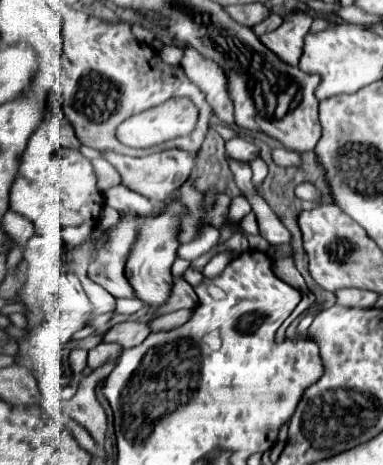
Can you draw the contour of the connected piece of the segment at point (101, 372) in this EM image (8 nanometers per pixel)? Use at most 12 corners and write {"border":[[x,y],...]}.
{"border":[[109,365],[95,369],[79,384],[65,411],[81,423],[95,443],[105,443],[107,417],[96,385]]}

